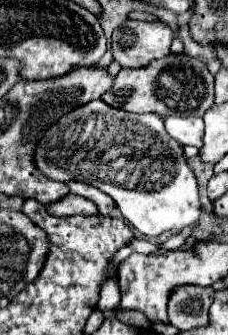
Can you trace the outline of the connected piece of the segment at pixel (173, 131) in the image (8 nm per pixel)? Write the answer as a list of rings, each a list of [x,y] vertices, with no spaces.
[[[165,117],[167,133],[181,145],[201,147],[203,119],[201,117]]]

